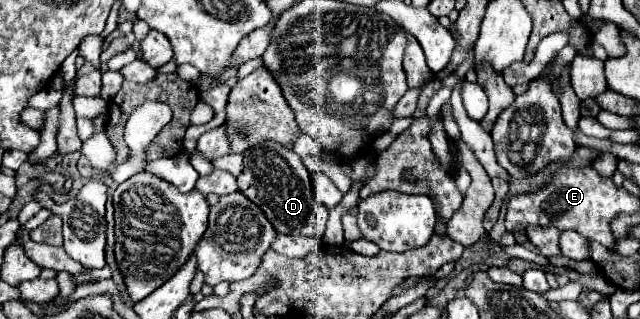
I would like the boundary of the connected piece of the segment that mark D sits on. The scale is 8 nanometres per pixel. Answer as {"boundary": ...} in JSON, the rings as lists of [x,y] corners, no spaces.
{"boundary":[[[265,141],[263,145],[245,151],[243,161],[245,169],[237,177],[239,191],[265,213],[277,233],[323,237],[329,211],[315,201],[311,173],[295,151],[289,151],[275,141]]]}

